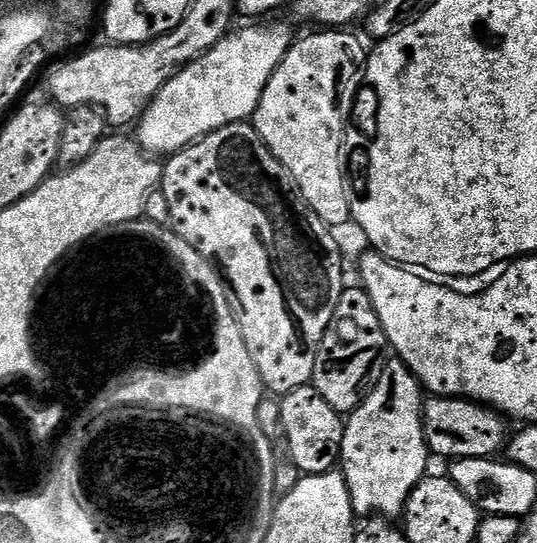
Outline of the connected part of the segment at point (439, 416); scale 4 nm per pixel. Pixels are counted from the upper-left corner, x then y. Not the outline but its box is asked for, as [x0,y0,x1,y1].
[424,396,509,458]

